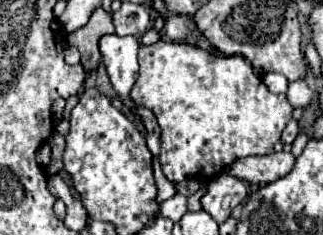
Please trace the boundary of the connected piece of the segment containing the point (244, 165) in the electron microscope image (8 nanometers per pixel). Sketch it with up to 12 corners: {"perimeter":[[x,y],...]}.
{"perimeter":[[271,153],[235,161],[227,173],[253,185],[285,177],[293,153]]}

